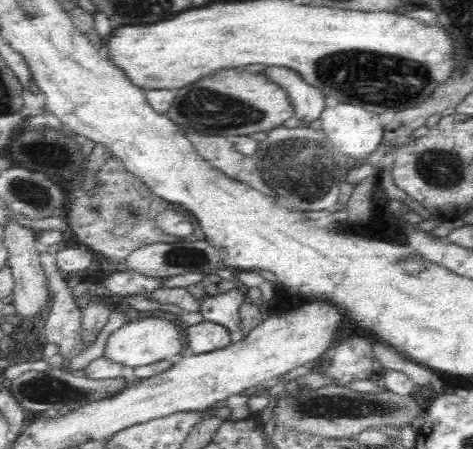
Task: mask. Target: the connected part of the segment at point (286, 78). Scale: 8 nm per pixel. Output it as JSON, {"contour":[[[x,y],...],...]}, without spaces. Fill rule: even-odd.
{"contour":[[[265,66],[261,73],[287,91],[297,118],[309,125],[320,118],[327,98],[316,86],[307,84],[299,73],[281,66]]]}

